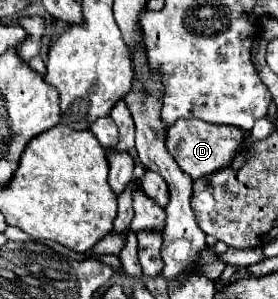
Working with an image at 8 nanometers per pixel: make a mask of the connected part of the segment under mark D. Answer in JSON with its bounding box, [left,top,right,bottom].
[166,119,246,179]

